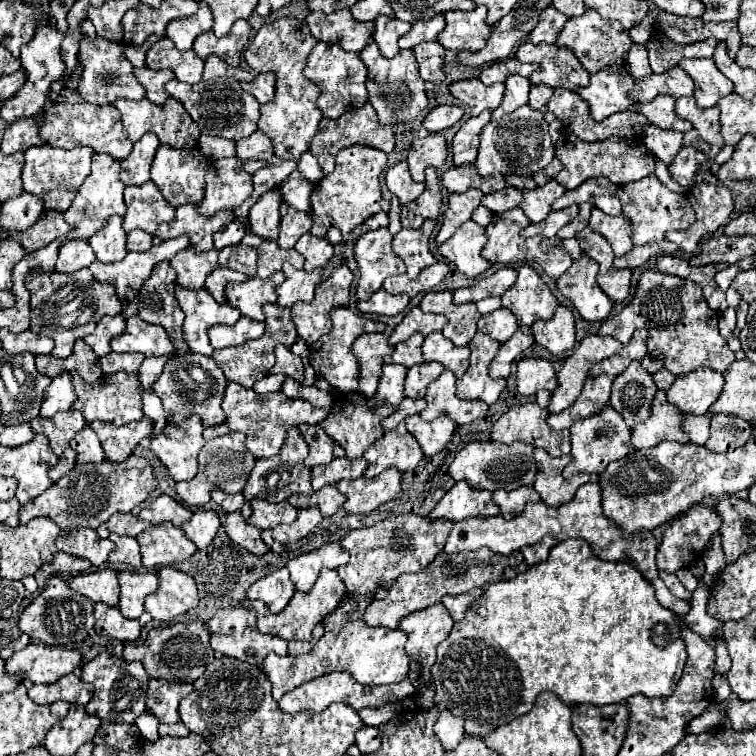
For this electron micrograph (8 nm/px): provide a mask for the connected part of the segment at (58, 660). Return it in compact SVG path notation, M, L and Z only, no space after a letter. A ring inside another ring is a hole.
M28 645L22 651L16 651L6 661L8 673L22 673L24 679L32 683L56 683L64 675L72 673L84 661L82 651L66 649L66 647L50 647L50 645Z

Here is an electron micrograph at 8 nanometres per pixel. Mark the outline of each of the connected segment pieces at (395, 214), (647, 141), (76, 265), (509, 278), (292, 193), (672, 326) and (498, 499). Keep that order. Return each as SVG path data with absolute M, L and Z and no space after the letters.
M392 197L392 203L390 203L390 205L392 205L392 207L390 207L390 213L388 213L388 217L390 217L388 229L390 229L392 235L396 235L396 233L402 229L402 225L400 225L400 203L398 203L396 197Z
M648 125L644 129L644 135L642 135L642 143L666 165L672 163L674 155L680 151L680 145L682 145L682 133L676 133L676 131L664 131L664 129L658 129L658 127L652 127Z
M72 241L72 243L64 243L64 247L60 247L58 253L58 261L56 261L56 271L60 273L74 273L78 269L90 267L90 263L94 263L94 251L88 245L88 241Z
M502 267L496 273L492 273L490 277L480 279L472 287L456 289L454 291L454 303L462 305L462 303L476 303L476 301L486 299L486 297L500 297L504 291L508 291L516 283L516 277L518 277L516 269Z
M296 169L284 179L284 183L280 185L280 193L282 193L284 203L288 203L300 211L308 211L312 183L308 179L304 179L302 173Z
M644 271L638 279L632 301L620 313L608 317L598 333L610 335L620 343L628 343L632 339L632 331L638 327L646 327L650 331L648 353L662 361L674 375L686 375L698 367L710 367L726 373L734 363L734 353L728 349L726 339L718 331L718 313L708 307L702 289L694 281L658 271Z
M520 487L514 491L494 491L492 501L500 507L500 515L510 521L522 513L526 503L540 501L540 495L534 491L534 487Z

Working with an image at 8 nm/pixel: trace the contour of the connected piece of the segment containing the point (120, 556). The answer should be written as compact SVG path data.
M110 535L110 541L116 543L116 549L108 555L110 563L126 563L132 565L132 569L142 567L142 555L138 541L134 537L122 537L122 535Z

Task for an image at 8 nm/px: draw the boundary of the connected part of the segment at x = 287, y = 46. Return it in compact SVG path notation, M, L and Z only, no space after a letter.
M278 19L264 25L244 51L244 59L254 71L272 71L276 75L276 95L270 103L260 107L262 115L258 121L258 131L270 137L276 159L300 159L300 155L308 151L310 139L322 119L322 113L316 107L320 89L302 73L304 63L316 43L318 39L312 39L306 23L296 19Z

